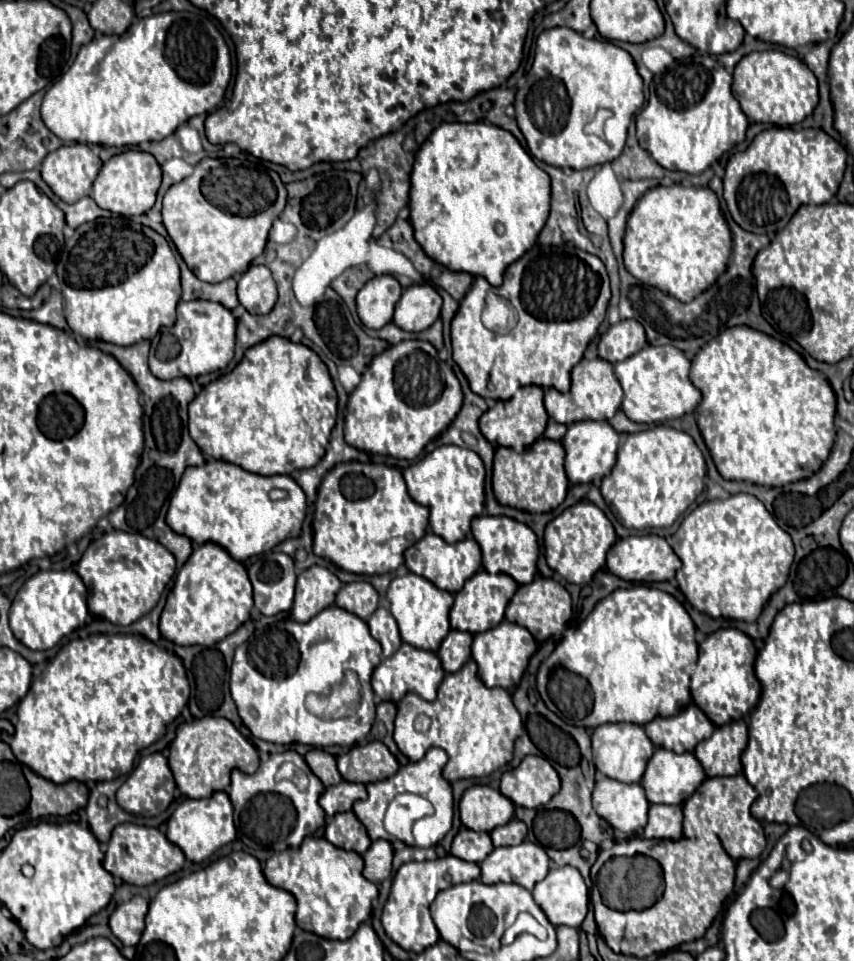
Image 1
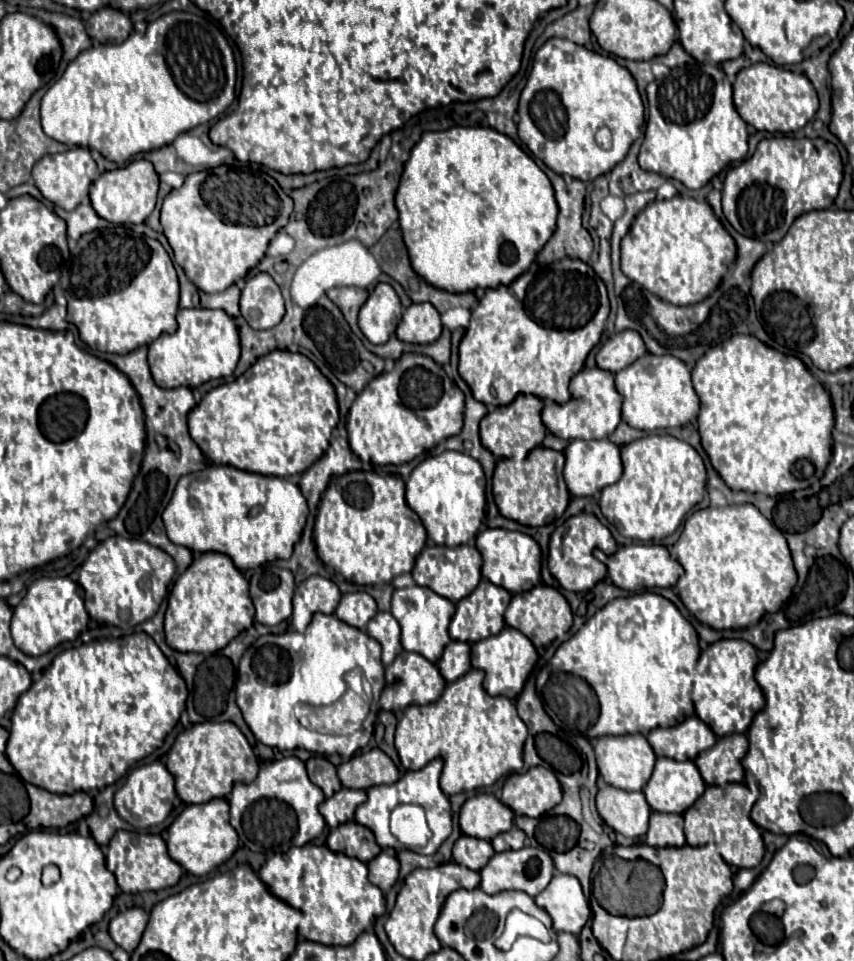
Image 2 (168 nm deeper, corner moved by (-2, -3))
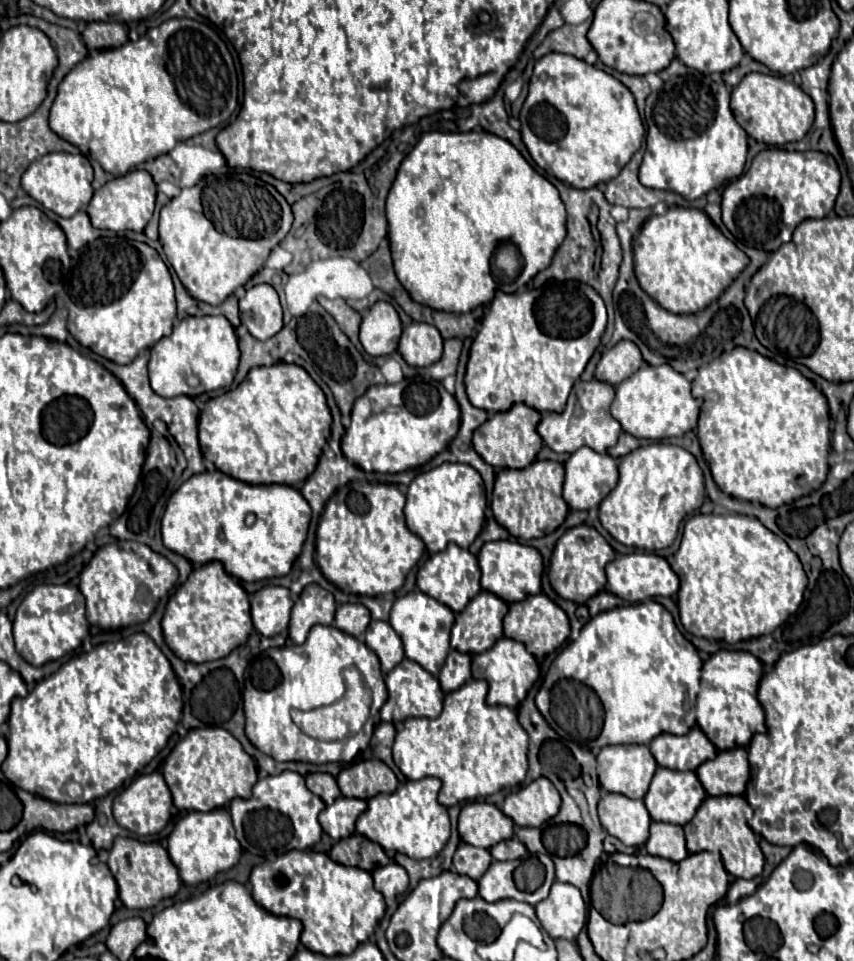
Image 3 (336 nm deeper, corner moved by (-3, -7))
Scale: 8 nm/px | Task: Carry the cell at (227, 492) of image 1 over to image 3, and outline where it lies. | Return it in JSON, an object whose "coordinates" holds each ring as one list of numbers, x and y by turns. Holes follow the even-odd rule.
{"coordinates":[[213,470,191,476,173,492,161,520,161,536,169,550,195,564,219,560,237,580,255,582,289,574,307,538,309,520,311,506,297,488,247,484],[249,512,257,516,253,526,245,526,243,522]]}

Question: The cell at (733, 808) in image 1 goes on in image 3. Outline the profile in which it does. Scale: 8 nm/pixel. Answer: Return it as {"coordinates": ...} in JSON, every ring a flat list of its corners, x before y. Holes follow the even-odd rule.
{"coordinates":[[707,796,697,814,687,822,685,838,689,852,719,852,725,870,735,878,755,878,763,870,763,852,759,848,755,832,749,828,747,818,753,816,753,808,743,796],[709,850,709,851,705,851]]}

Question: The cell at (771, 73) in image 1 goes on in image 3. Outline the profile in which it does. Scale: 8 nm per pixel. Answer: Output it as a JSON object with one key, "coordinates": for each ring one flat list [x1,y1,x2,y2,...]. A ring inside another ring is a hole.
{"coordinates":[[751,72,747,74,731,94,731,112,743,130,757,142,783,146,787,142,801,140,815,120,815,104,797,84,779,76]]}

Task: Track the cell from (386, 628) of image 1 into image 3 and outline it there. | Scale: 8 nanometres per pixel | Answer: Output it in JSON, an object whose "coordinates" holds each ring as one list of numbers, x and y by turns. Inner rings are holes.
{"coordinates":[[373,620,365,632,365,644,379,656,383,674,391,672,391,668,395,668,395,664,405,658,403,642,389,622]]}

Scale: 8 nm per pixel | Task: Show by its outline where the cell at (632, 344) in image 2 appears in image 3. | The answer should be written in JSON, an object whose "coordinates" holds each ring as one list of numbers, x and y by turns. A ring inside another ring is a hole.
{"coordinates":[[621,340,613,348,609,348,595,370,595,378,609,382,611,386,623,382,627,376,635,374,643,364,643,356,635,342]]}

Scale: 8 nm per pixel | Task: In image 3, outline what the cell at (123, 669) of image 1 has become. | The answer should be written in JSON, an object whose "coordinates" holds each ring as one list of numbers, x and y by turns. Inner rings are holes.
{"coordinates":[[139,632,139,634,133,634,129,636,127,640,119,640,119,642,109,642,95,646,91,652,86,652,77,656,77,658,71,658,69,662,65,662,55,674,43,678,25,698,15,698,13,700,13,706,11,706,11,716,9,716,9,730,11,730,11,736,7,740,9,744,9,754,3,762,3,772,5,776,19,788,25,788,27,792,39,796,39,798,47,798,47,800,53,800,53,802,61,802,61,804,77,804,77,802,91,802,95,798,101,798,101,796,107,796,109,792,117,790,117,788,123,788,135,774,137,770,141,770,143,766,147,766,155,754,159,754,167,740,171,738,171,734,175,732,177,728,177,722,181,718,181,708,183,708,183,696,181,696,181,686,179,686,179,680,169,664,169,660,165,658,165,654,155,646,155,642],[65,782,77,782,83,786,83,794,79,798,69,798,67,794,61,792,61,786]]}

